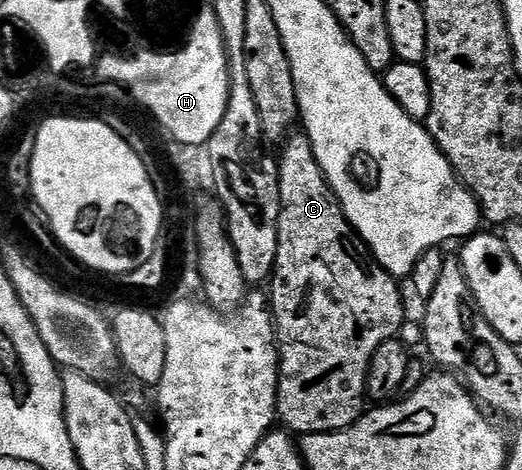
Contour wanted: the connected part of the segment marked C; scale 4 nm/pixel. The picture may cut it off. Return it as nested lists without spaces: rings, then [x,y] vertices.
[[[304,132],[291,133],[281,150],[282,158],[280,154],[277,159],[282,205],[278,217],[278,251],[268,286],[268,302],[272,307],[278,347],[276,418],[294,436],[331,434],[347,430],[362,417],[362,401],[368,398],[366,380],[372,356],[380,344],[397,335],[408,314],[402,307],[399,279],[375,260],[362,237],[346,219],[336,192],[328,184],[316,160],[310,137]]]

